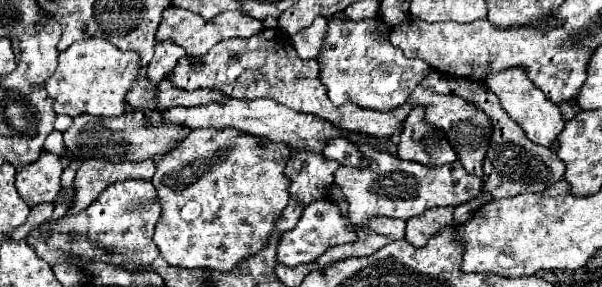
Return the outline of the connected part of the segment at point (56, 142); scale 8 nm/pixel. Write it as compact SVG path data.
M52 131L46 141L44 141L44 151L62 155L64 153L64 141L62 141L62 133L60 131Z

